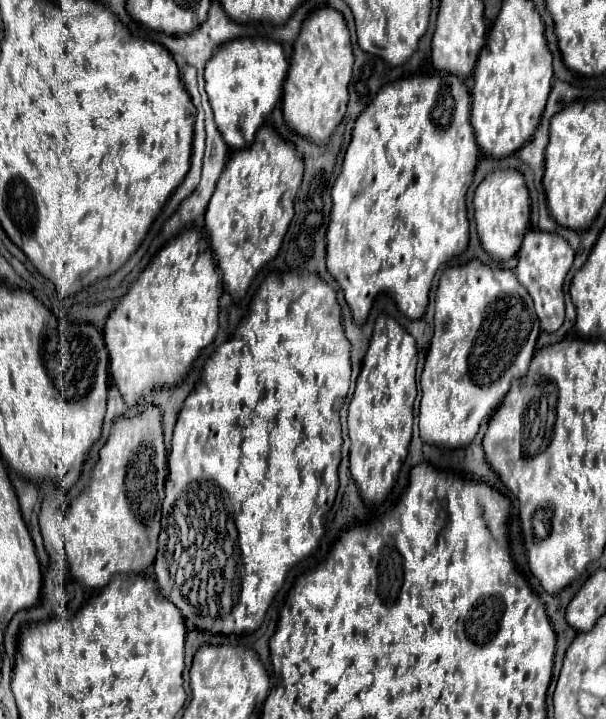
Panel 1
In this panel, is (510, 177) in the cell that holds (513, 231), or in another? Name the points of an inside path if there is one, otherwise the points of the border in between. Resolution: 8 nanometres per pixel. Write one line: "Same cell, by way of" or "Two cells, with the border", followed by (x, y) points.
Same cell, by way of (507, 212)

